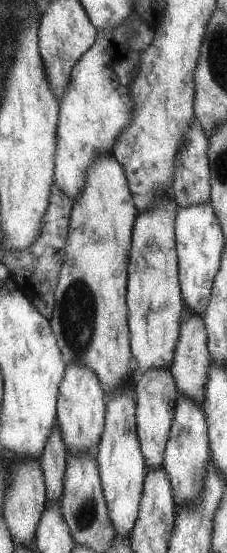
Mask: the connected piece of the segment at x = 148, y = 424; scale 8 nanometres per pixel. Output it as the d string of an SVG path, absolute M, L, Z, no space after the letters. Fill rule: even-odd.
M151 368L136 381L136 423L137 436L141 443L141 454L145 458L147 468L157 468L163 464L168 436L173 422L175 405L177 404L177 386L169 368Z

